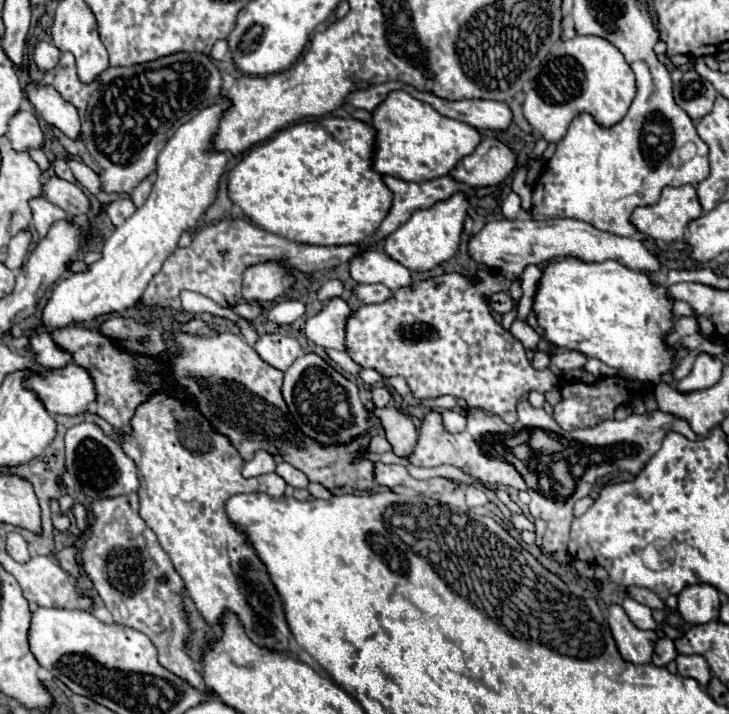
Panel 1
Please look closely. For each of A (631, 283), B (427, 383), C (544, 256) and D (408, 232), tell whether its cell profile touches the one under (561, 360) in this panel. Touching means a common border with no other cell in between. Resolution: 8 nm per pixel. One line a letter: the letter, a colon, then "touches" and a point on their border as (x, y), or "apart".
A: touches (575, 351)
B: touches (555, 373)
C: apart
D: apart

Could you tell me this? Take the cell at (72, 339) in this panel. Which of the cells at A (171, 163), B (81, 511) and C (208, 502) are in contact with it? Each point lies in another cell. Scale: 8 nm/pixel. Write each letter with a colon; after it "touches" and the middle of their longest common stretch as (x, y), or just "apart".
A: touches (58, 345)
B: apart
C: touches (138, 405)

